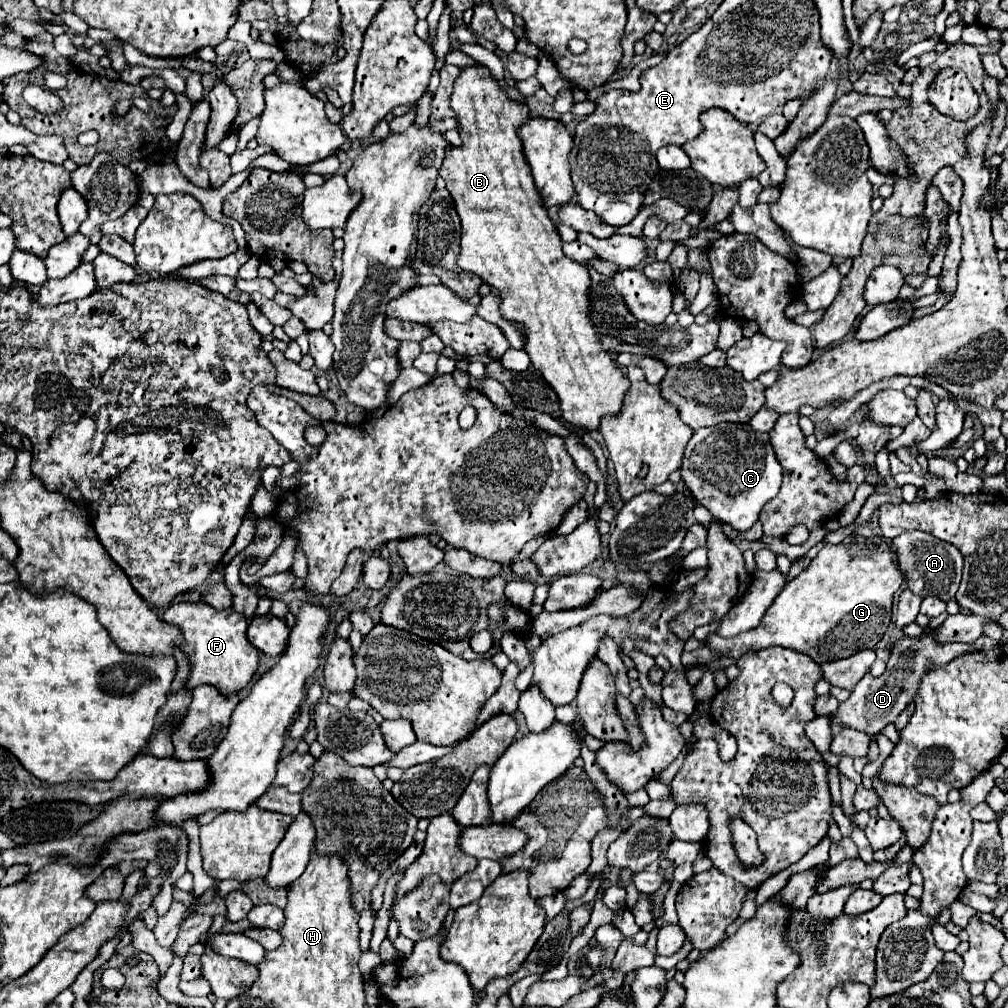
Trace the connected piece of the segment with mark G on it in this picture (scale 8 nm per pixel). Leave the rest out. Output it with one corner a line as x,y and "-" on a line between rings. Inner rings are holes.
855,531
839,545
825,545
817,553
817,557
809,563
809,567
805,571
801,571
801,575
797,575
791,583
785,585
785,589
777,595
773,605
767,609
759,627
755,627
747,633
739,633
733,639
723,639
717,633
713,633
713,635
709,635
707,645
713,651
719,651
721,655
727,655
733,659
739,659
747,651
761,651
761,649
767,649
773,645
805,653
815,663
851,657
859,649
873,649
881,641
885,629
891,623
893,595
899,591
903,579
905,579
905,575
901,573
901,569
897,565
897,557
891,549
891,543
877,533

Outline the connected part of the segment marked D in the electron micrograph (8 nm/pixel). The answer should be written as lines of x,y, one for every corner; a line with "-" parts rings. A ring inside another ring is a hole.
925,631
919,637
907,637
905,635
901,641
897,641
890,648
887,671
881,677
863,677
855,685
849,699
845,703
841,703
835,713
829,715
833,735
837,735
841,729
855,729
855,731
861,731
867,735
877,735
885,725
893,723
899,717
899,713
913,701
915,691
919,689
919,681
921,681
923,673
927,673
929,667
943,667
955,657
973,651
973,647
969,643
935,645
935,641
931,641
931,637
927,637
927,633
929,631
-
915,639
919,639
919,643
915,645
915,647
919,647
917,651
913,649

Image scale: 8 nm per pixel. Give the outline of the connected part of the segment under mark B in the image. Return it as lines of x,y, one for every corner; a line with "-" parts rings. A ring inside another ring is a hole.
481,65
465,67
455,79
451,107
459,115
459,135
463,139
463,147
447,151
439,175
445,179
461,219
461,249
457,265
463,271
475,273
483,283
499,291
501,315
523,327
523,349
531,357
533,369
539,371
557,393
561,421
585,431
595,431
599,429
603,415
617,415
621,411
629,379
617,369
611,353
603,349
601,337
589,319
589,271
585,265
573,263
563,253
559,231
547,215
541,195
535,189
531,169
523,155
523,145
517,137
517,129
529,119
529,109
509,101
497,81

